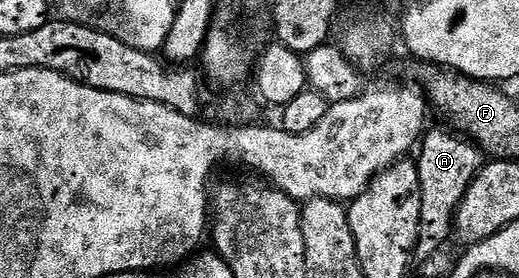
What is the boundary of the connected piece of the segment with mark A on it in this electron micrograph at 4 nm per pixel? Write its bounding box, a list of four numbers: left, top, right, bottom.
[413,128,485,262]

